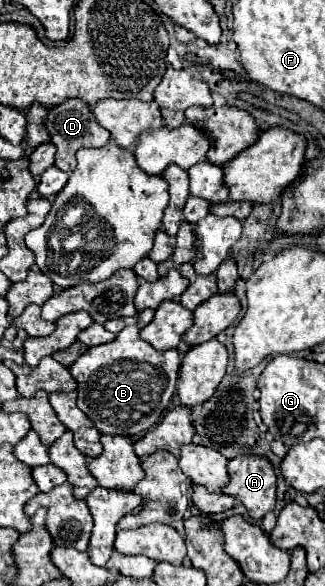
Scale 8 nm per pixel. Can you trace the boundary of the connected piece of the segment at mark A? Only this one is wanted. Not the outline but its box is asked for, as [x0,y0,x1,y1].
[221,457,275,519]

